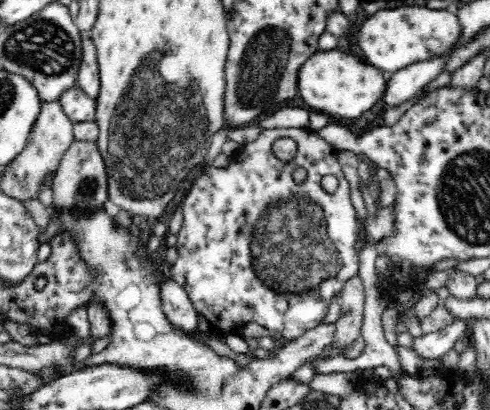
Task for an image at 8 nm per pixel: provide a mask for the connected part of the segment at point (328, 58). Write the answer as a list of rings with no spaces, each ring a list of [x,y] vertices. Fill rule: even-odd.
[[[338,48],[319,50],[301,67],[298,94],[317,112],[339,118],[359,118],[384,97],[389,79],[389,74],[380,68],[363,63]]]

